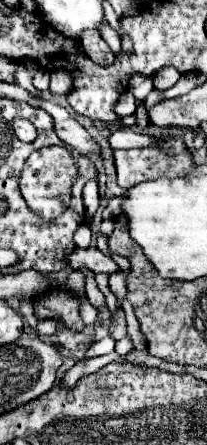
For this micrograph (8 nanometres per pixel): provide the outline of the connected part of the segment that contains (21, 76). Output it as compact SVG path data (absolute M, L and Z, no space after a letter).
M18 66L18 72L16 72L16 84L22 86L24 90L28 90L34 98L40 98L40 92L32 86L32 74L36 72L38 66Z

